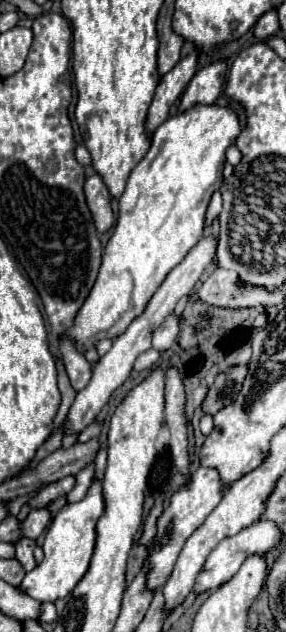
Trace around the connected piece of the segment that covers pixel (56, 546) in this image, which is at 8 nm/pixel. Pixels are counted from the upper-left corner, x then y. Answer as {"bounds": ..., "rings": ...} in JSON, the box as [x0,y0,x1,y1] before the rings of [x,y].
{"bounds":[18,481,104,601],"rings":[[[94,481],[82,501],[64,505],[62,511],[54,517],[42,545],[44,559],[30,573],[24,575],[18,589],[30,595],[32,599],[44,599],[44,601],[56,601],[70,595],[90,565],[90,557],[94,551],[94,537],[96,537],[94,529],[98,517],[102,517],[102,509],[104,509],[102,485],[100,481]]]}

